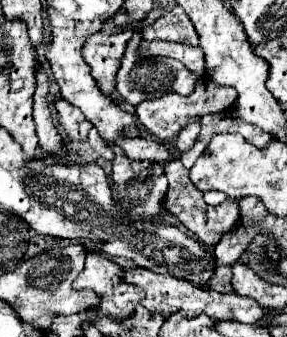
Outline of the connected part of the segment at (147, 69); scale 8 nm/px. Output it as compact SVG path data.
M135 33L133 39L127 43L125 49L125 57L121 59L121 69L117 73L117 95L123 103L137 107L141 101L147 99L157 99L163 97L165 93L179 93L179 95L189 95L197 81L201 79L201 75L197 73L189 73L189 69L185 69L185 65L181 65L181 61L177 59L169 59L169 57L141 57L137 53L137 43L141 41L141 35Z

